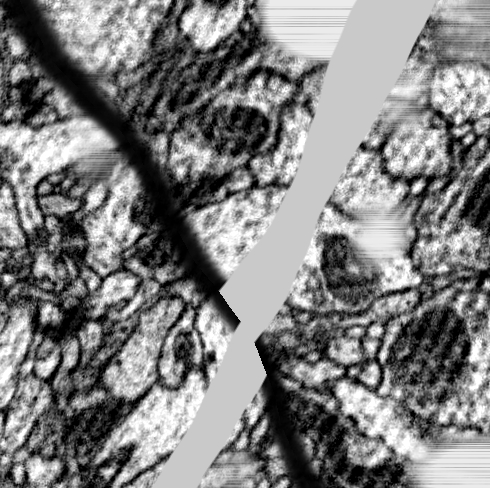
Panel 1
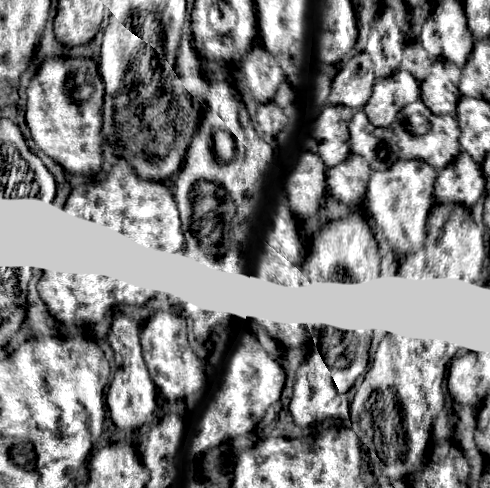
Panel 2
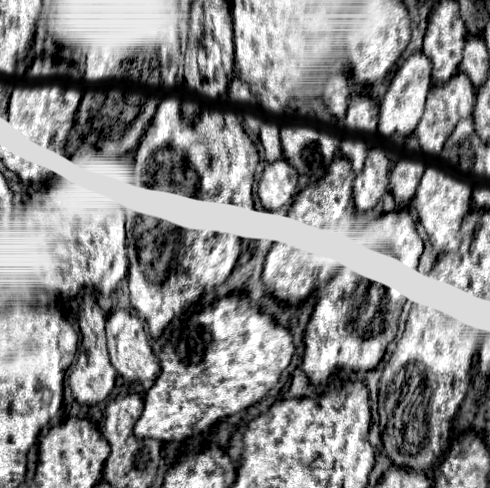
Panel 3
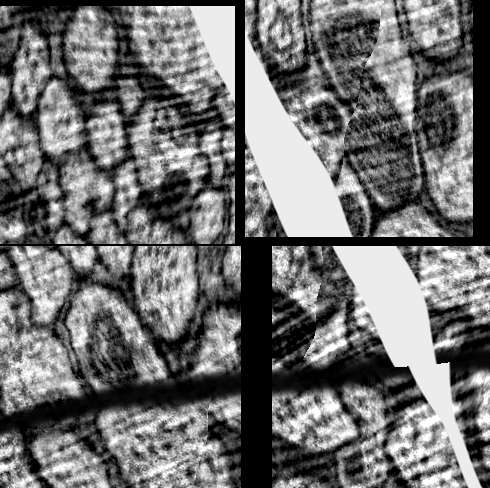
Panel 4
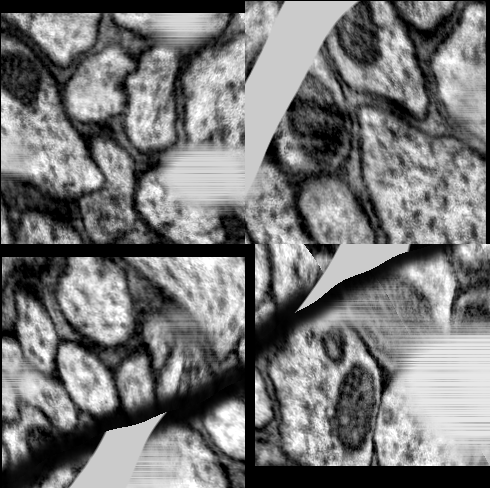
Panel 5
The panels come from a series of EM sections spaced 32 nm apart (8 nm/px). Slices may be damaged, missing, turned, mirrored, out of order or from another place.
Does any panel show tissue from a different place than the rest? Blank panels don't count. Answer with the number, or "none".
1

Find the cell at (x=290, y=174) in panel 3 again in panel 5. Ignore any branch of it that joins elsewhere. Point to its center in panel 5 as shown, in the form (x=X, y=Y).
(x=232, y=428)

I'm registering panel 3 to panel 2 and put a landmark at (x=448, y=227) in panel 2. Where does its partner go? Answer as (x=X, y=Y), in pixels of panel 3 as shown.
(x=480, y=234)

